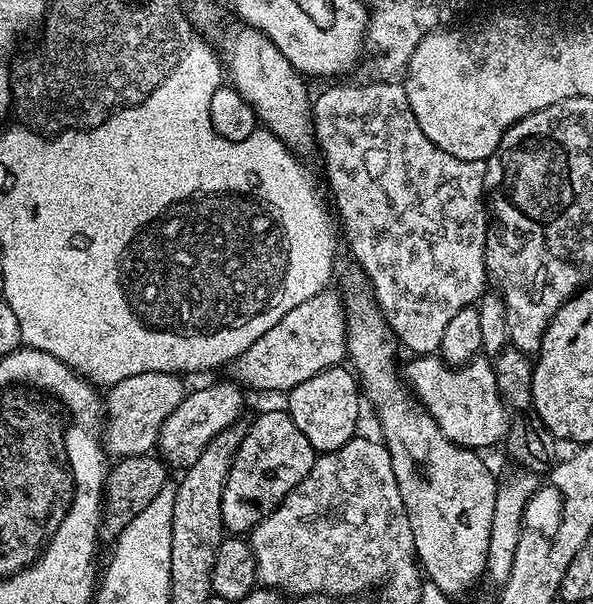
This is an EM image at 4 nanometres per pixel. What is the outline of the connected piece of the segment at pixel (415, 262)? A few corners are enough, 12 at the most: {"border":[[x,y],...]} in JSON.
{"border":[[404,83],[316,93],[349,248],[402,349],[487,291],[485,161]]}

